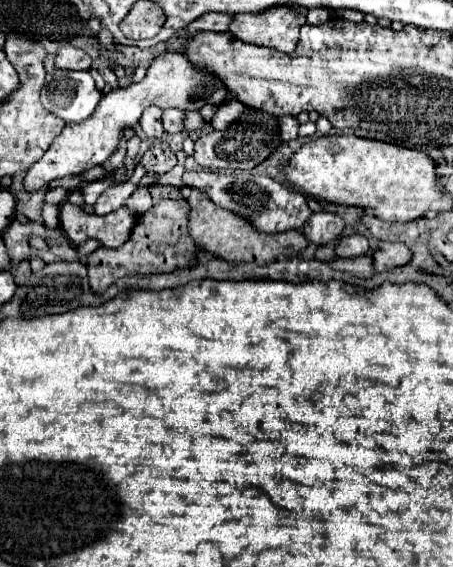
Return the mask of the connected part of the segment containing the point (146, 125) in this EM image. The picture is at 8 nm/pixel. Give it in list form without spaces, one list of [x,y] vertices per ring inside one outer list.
[[[147,109],[145,117],[139,121],[143,133],[151,139],[159,139],[163,135],[163,121],[161,121],[161,109]]]

